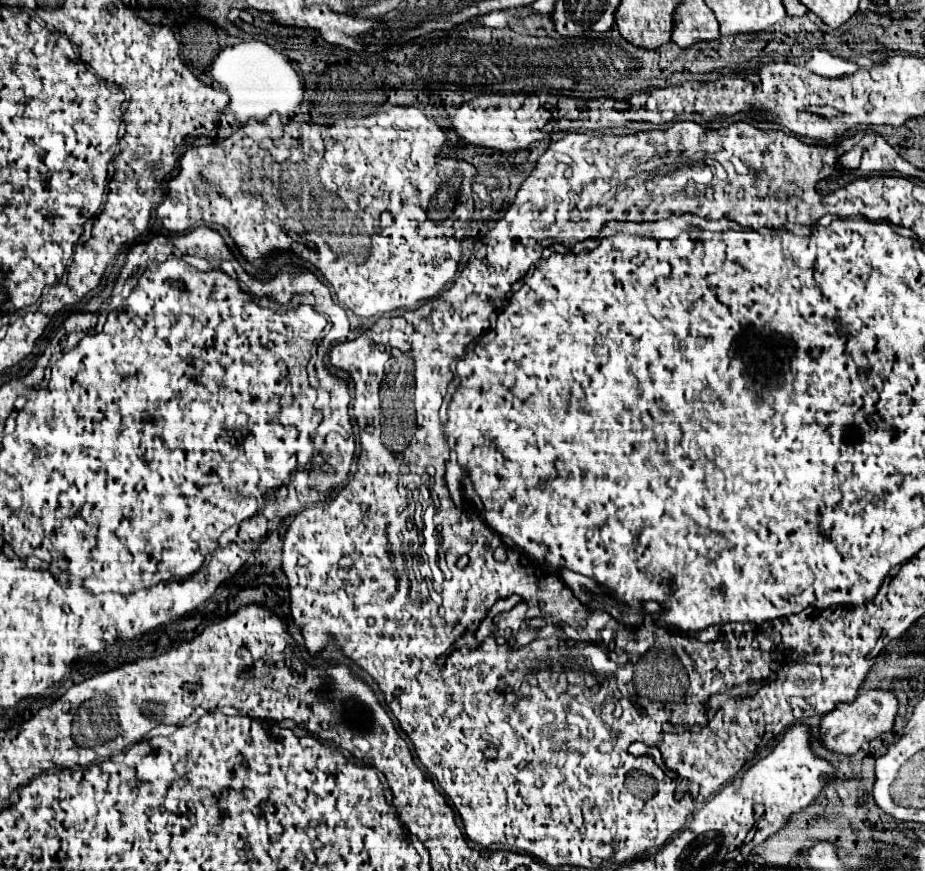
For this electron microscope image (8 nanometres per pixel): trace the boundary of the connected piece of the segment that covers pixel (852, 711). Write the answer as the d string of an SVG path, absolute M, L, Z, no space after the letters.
M868 689L860 693L852 703L838 703L834 711L826 713L820 721L820 733L824 747L834 753L852 755L864 743L870 743L882 733L888 733L894 727L894 717L898 711L898 699L894 689Z

